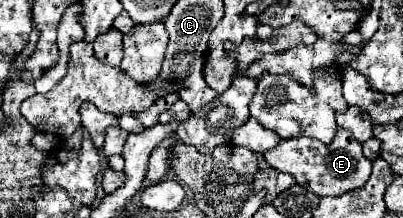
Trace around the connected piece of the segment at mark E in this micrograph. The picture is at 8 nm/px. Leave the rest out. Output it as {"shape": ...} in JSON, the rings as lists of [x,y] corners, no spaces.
{"shape":[[[337,128],[335,138],[329,144],[323,144],[313,138],[293,138],[281,140],[277,148],[263,154],[269,166],[275,170],[289,172],[295,182],[317,196],[339,196],[363,186],[363,182],[371,174],[371,160],[367,160],[361,152],[361,144],[351,138],[345,128]]]}

